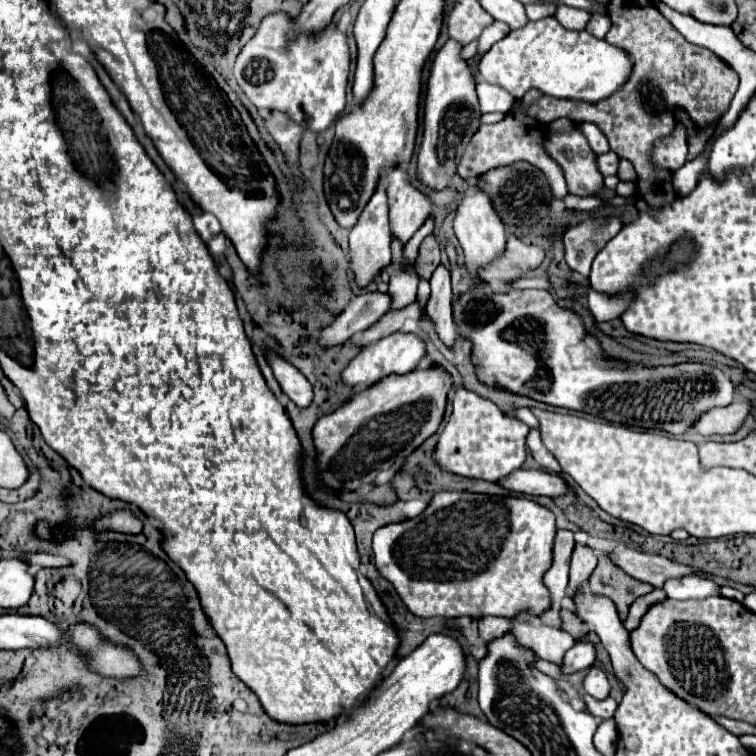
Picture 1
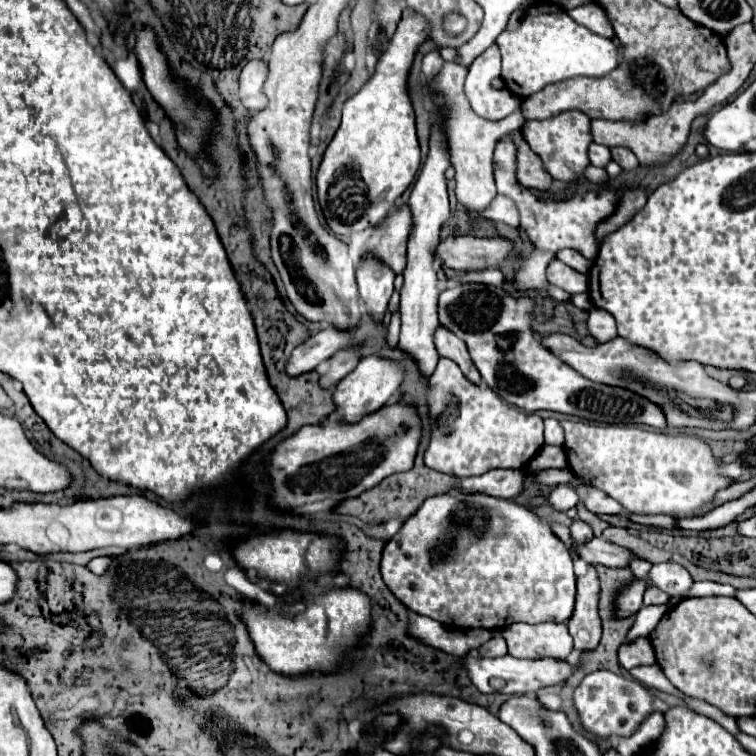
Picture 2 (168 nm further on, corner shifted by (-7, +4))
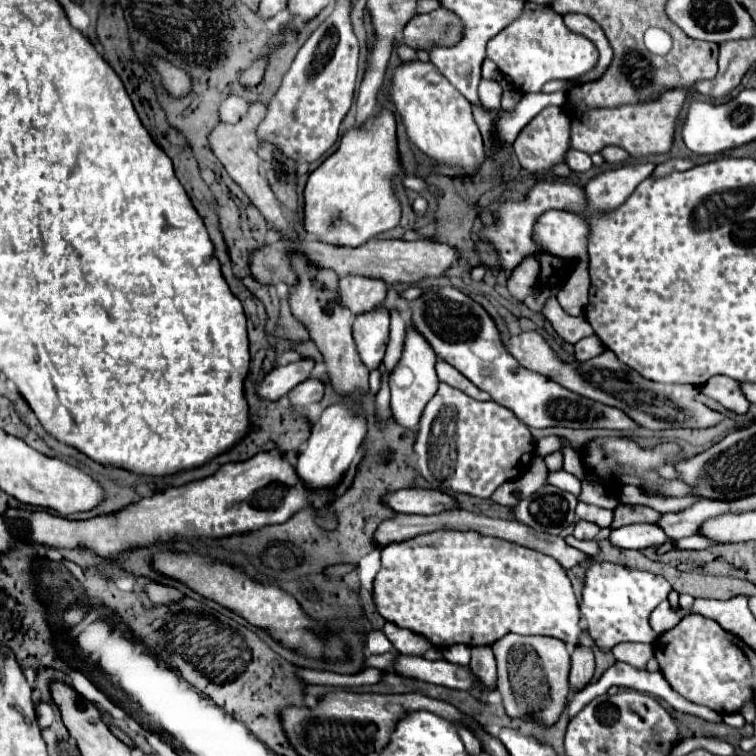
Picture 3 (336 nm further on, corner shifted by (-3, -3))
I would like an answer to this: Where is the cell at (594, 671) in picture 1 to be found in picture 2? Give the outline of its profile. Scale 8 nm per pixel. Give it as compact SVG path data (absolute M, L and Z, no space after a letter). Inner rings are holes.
M598 670L584 676L574 690L572 700L582 728L596 740L612 740L612 746L618 744L620 738L632 736L638 726L654 712L652 694L646 686L642 686L638 680L624 680L622 676L608 670Z

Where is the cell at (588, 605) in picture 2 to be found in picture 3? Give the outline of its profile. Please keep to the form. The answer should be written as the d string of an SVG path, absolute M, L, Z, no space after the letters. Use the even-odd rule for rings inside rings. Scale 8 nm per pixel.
M586 645L572 647L572 667L570 667L570 683L574 689L582 689L594 675L594 653Z

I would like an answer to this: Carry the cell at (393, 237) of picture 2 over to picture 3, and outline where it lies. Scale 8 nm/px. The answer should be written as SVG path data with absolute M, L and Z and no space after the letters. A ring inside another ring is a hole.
M348 275L340 279L342 285L342 301L352 313L370 311L388 295L388 283L384 279L364 277L364 275Z

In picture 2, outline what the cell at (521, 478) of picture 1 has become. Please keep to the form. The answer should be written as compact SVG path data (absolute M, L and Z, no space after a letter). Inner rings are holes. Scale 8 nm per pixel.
M492 470L480 478L458 480L458 492L486 494L496 498L512 498L520 494L526 476L522 470Z

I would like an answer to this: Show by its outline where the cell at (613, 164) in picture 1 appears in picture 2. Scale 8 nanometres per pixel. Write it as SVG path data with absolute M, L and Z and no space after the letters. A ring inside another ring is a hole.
M590 144L590 148L588 148L588 158L590 158L590 164L592 164L592 166L604 168L612 156L610 156L610 150L608 150L606 146Z

